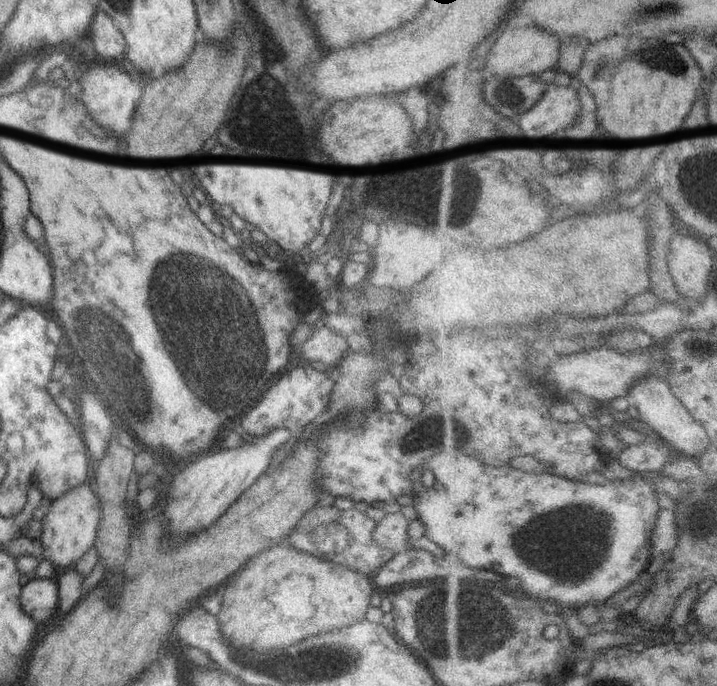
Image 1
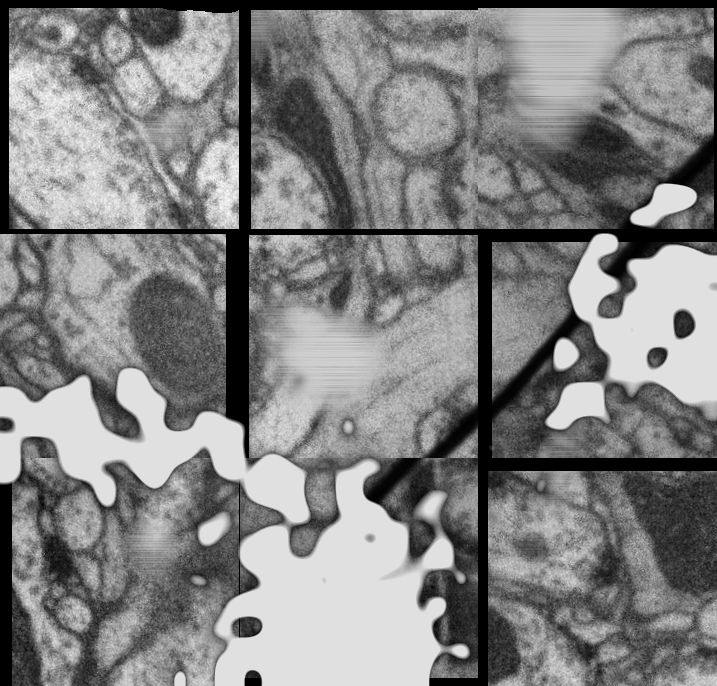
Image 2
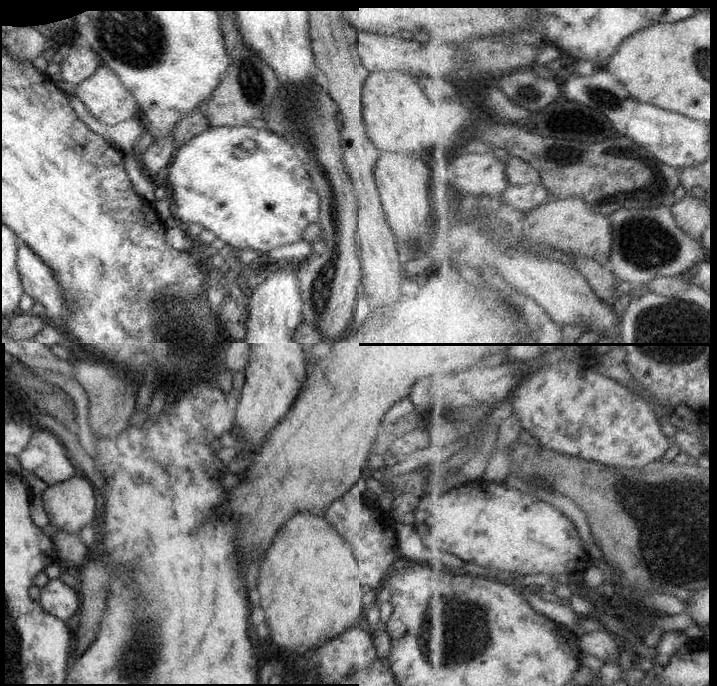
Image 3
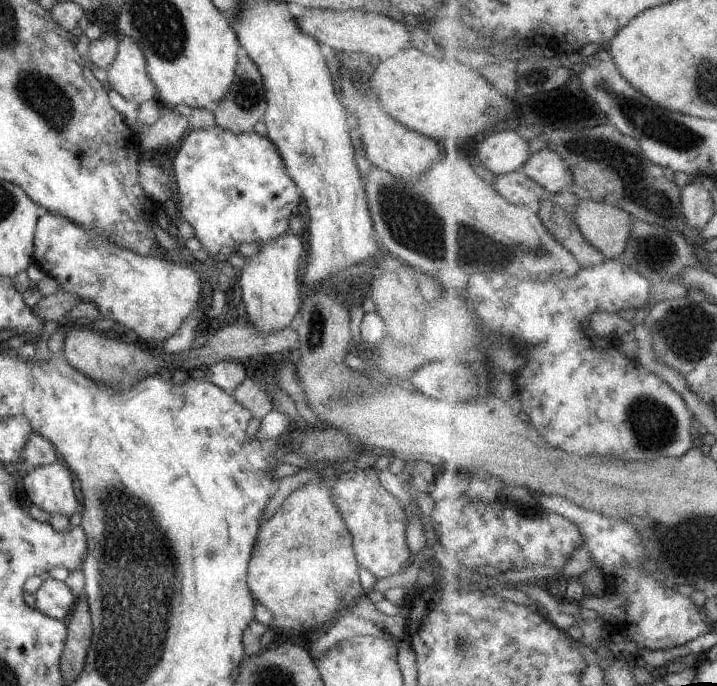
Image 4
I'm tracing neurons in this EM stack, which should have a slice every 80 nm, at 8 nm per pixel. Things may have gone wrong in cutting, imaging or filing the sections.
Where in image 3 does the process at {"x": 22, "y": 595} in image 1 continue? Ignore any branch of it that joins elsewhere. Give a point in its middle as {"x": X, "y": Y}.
{"x": 57, "y": 598}

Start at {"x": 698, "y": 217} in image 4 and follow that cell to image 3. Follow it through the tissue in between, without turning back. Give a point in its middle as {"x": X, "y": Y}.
{"x": 692, "y": 215}

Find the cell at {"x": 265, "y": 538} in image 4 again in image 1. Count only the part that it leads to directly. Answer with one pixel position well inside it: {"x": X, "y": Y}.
{"x": 279, "y": 596}

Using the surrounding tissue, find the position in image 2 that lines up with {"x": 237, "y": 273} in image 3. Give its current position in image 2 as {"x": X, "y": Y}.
{"x": 256, "y": 291}

